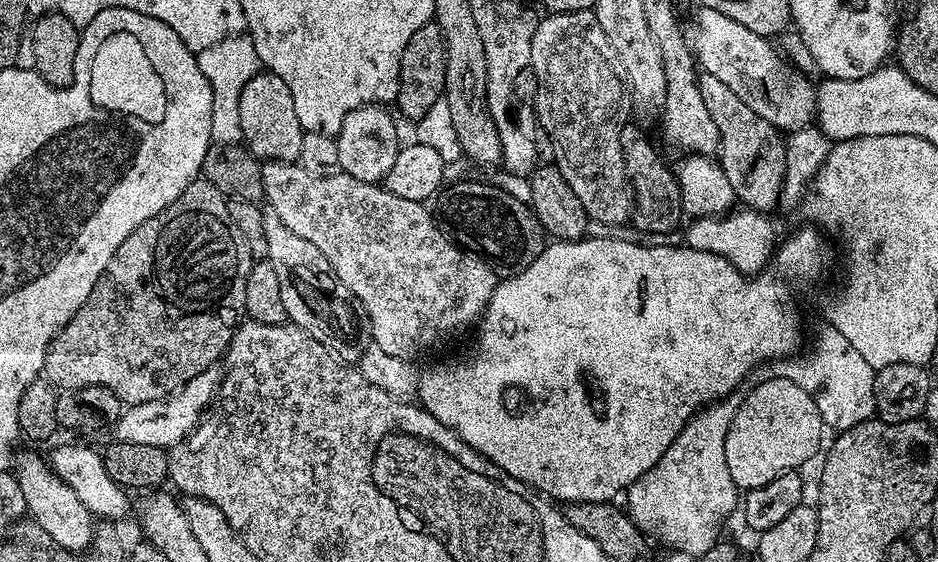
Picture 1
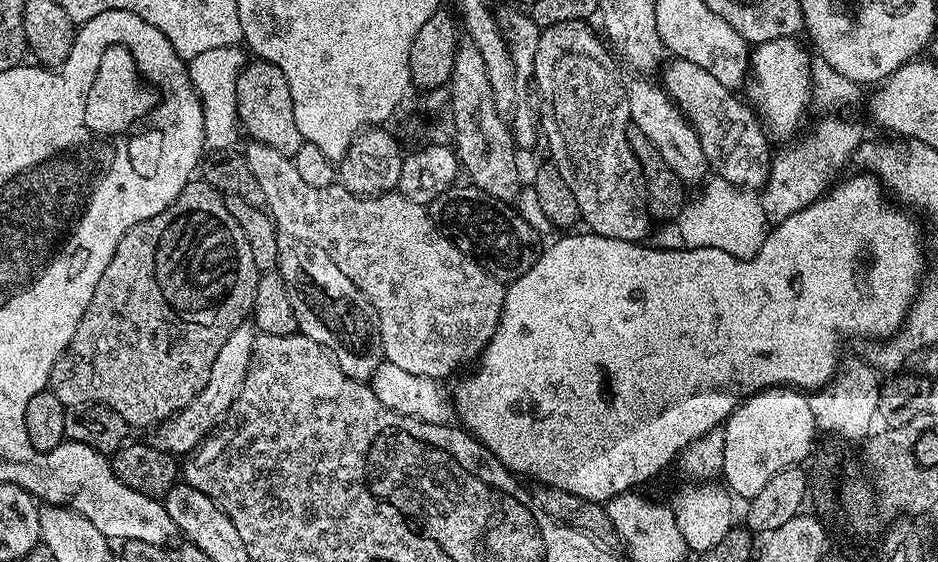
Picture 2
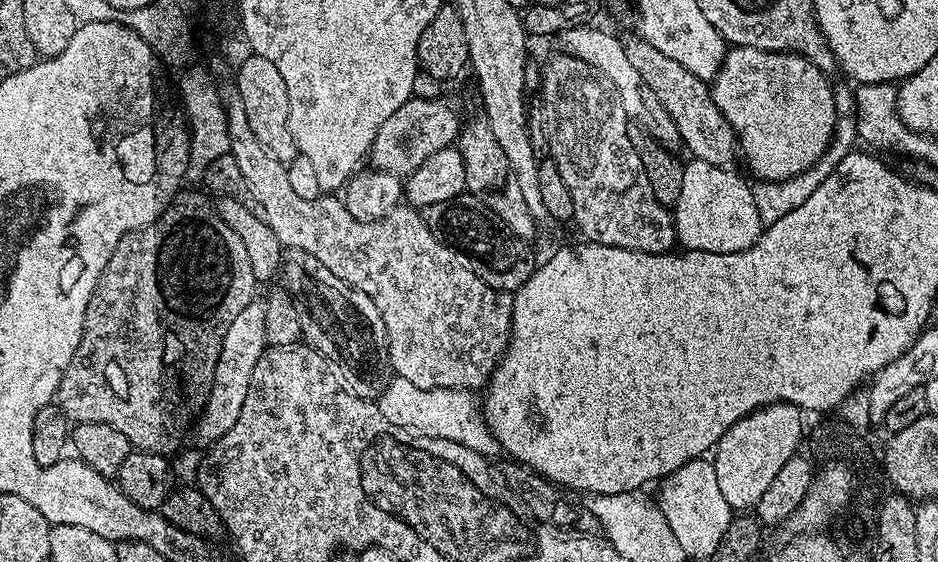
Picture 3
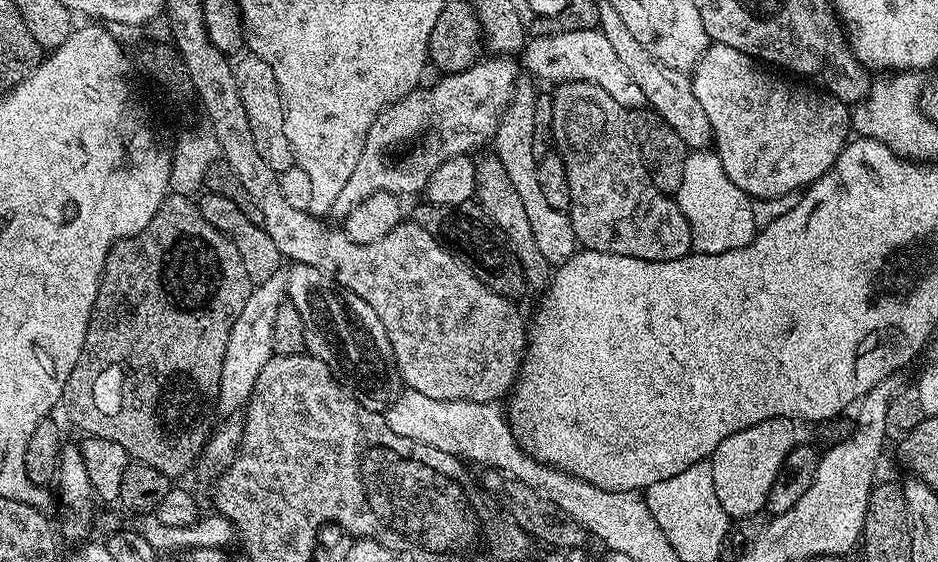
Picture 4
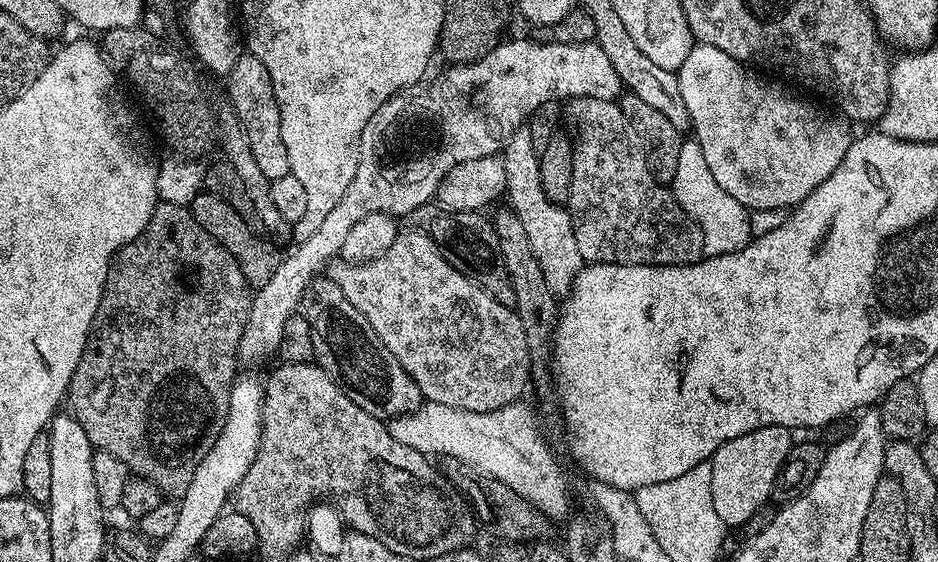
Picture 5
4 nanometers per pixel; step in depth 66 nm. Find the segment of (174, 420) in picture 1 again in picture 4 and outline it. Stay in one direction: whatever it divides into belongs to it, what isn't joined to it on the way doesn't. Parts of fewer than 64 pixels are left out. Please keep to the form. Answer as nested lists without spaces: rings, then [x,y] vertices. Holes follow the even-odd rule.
[[[279,271],[274,274],[274,278],[266,278],[266,282],[255,285],[250,298],[246,298],[246,306],[242,306],[242,314],[238,314],[226,342],[220,390],[216,395],[216,406],[221,417],[231,417],[239,408],[241,411],[247,405],[254,390],[254,382],[258,382],[258,374],[262,374],[262,366],[270,362],[274,354],[274,318],[278,318],[278,306],[285,303],[287,290],[288,277]]]

